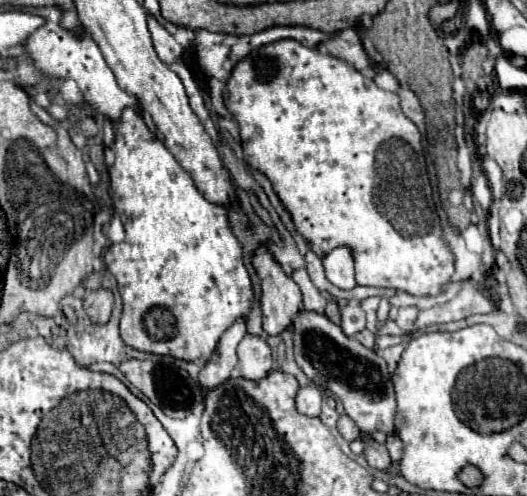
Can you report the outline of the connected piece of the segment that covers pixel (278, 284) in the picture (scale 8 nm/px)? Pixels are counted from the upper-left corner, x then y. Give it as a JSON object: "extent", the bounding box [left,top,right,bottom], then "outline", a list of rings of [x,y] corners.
{"extent":[253,248,301,336],"outline":[[[259,248],[253,258],[255,270],[261,278],[261,310],[263,310],[263,330],[269,336],[285,332],[301,306],[299,286],[283,272],[279,262],[269,254],[267,248]]]}

